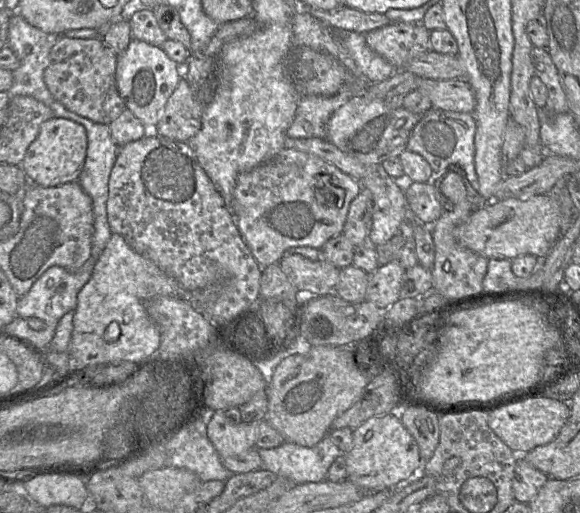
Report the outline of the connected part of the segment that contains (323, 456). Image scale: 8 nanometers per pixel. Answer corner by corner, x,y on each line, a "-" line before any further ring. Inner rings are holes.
330,434
310,448
284,442
276,448
257,449
262,460
261,470
271,471
294,484
323,481
334,460
342,454

